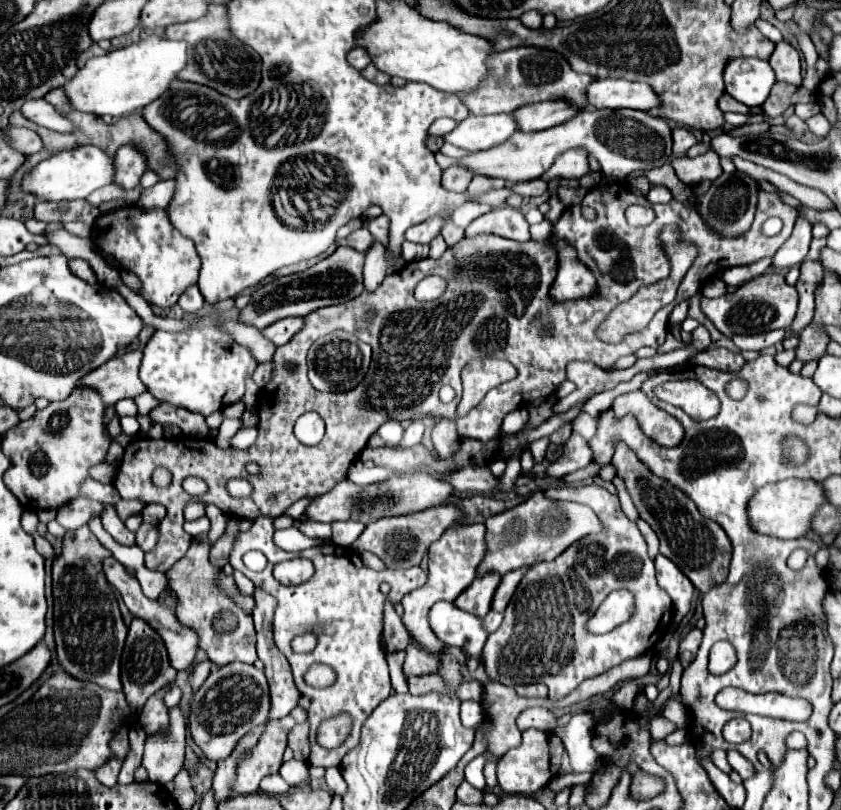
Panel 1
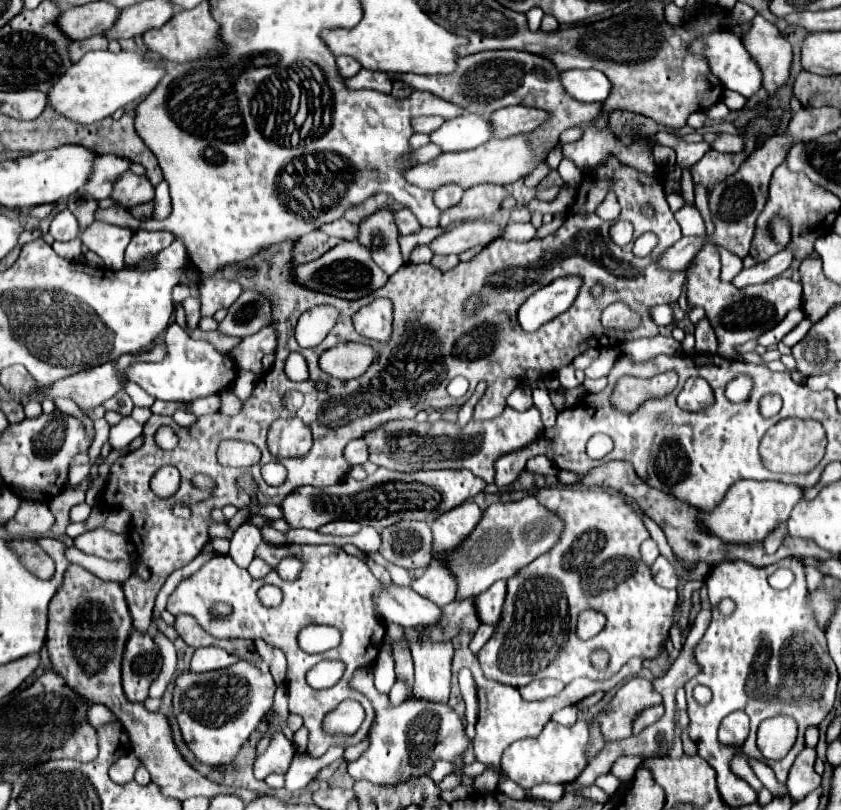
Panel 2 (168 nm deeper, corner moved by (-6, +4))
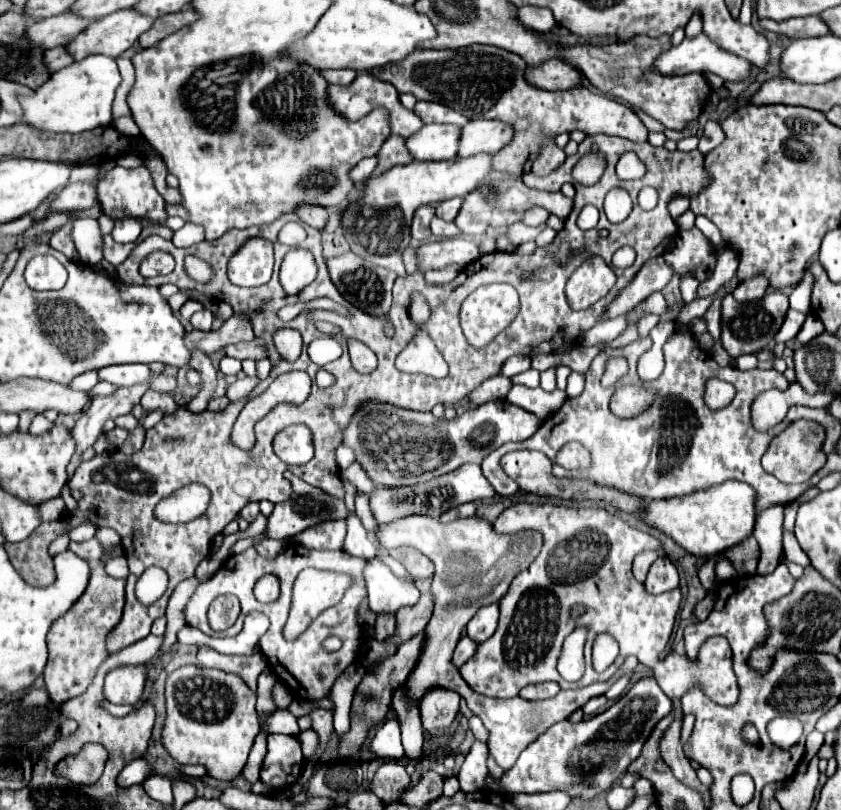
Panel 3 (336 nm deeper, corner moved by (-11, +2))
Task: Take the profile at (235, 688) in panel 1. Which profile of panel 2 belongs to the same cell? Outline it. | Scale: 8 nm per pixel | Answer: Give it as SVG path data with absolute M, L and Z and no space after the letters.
M247 662L215 672L181 672L173 688L173 716L177 718L185 744L199 762L211 766L229 764L271 708L273 694L275 682L271 674L263 674Z

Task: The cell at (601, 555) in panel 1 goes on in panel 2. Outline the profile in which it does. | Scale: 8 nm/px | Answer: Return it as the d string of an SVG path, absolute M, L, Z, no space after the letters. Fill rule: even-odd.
M583 485L550 486L539 489L535 498L543 508L559 516L559 520L563 522L563 532L549 552L537 556L507 580L507 596L503 606L505 612L495 624L491 640L477 652L477 660L485 678L505 686L509 684L513 688L521 688L537 678L557 678L565 684L575 678L607 680L617 674L621 666L631 658L655 660L669 636L677 590L659 588L655 580L651 580L651 570L643 564L643 560L639 560L639 546L649 538L643 520L635 514L635 510L625 502L621 494L611 494L603 488L588 488ZM587 608L601 612L607 622L595 638L583 642L577 638L575 626L579 612ZM597 648L607 650L611 656L605 670L591 666L589 656Z

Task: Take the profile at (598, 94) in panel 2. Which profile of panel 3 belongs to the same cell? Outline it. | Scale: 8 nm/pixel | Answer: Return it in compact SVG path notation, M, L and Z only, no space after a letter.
M548 60L536 68L528 66L526 80L544 90L572 90L572 86L582 86L582 74L562 60Z

